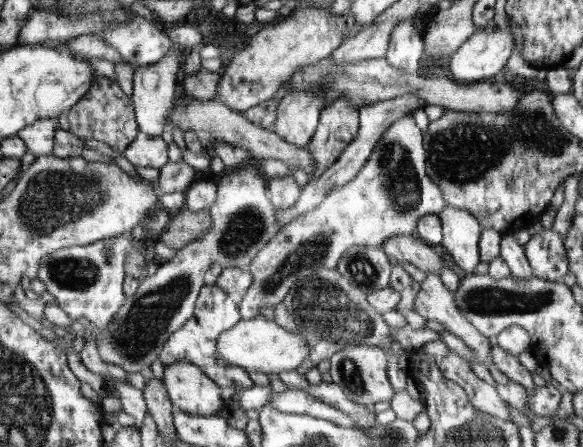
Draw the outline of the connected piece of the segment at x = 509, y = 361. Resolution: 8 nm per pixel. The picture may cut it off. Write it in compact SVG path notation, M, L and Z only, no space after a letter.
M491 339L491 355L493 358L493 367L502 371L509 380L520 383L531 395L536 388L533 383L533 375L519 361L518 357L507 353L496 341Z

